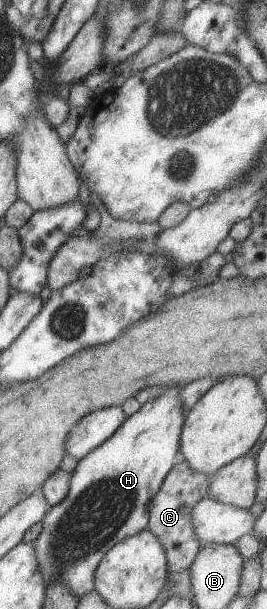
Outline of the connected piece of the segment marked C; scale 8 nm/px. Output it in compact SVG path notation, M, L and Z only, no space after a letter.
M178 452L178 457L175 462L175 466L168 472L168 475L164 478L161 483L158 492L152 498L149 507L149 522L147 525L147 530L151 531L157 536L157 540L161 543L162 549L165 553L165 562L167 569L170 573L178 573L179 571L184 571L189 569L196 557L196 554L200 551L202 547L200 542L197 541L197 537L193 532L193 527L191 524L191 513L192 508L201 500L207 497L209 490L209 477L196 473L189 470L187 463L180 457L180 452Z

